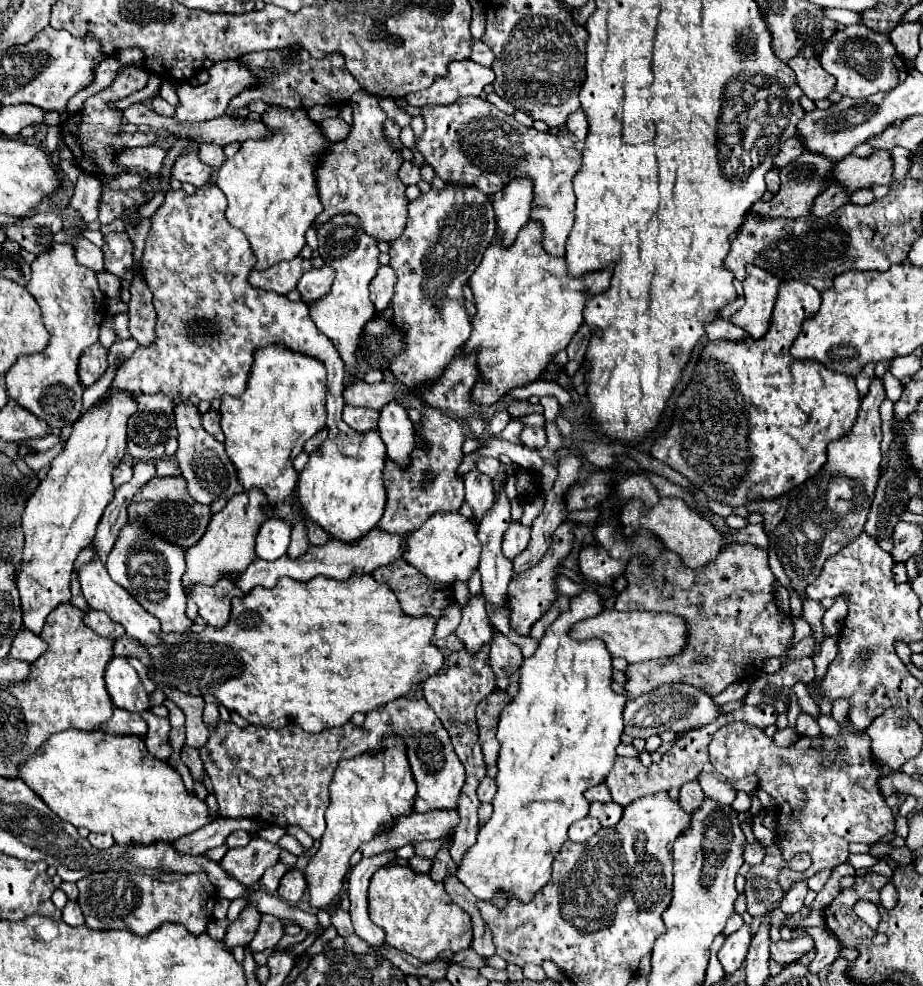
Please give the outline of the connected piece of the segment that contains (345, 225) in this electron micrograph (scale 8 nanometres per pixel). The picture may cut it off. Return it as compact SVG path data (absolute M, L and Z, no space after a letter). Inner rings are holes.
M336 214L336 218L330 218L318 228L318 242L320 256L324 258L326 266L334 270L334 284L328 296L308 304L310 316L316 322L318 330L334 342L344 364L354 364L362 326L374 316L368 286L376 270L380 268L378 240L370 234L364 234L364 228L356 222L356 218L352 218L352 214Z

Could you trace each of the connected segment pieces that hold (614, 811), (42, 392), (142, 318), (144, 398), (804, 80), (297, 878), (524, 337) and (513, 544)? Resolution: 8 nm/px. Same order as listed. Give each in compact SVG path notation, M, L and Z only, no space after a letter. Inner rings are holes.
M592 802L590 804L590 816L598 818L602 822L602 826L616 826L616 822L620 822L622 818L622 806L616 802Z
M54 244L32 262L32 278L26 288L40 304L42 320L52 338L44 352L16 360L6 372L6 390L20 406L48 422L50 430L62 430L80 418L82 386L76 374L78 358L88 346L98 342L106 300L98 288L94 272L76 262L74 250L68 244Z
M136 262L136 270L134 270L134 278L130 284L130 332L132 338L138 340L140 344L148 346L154 342L154 324L156 324L156 312L152 306L152 292L148 290L146 280L142 278L142 270L140 264Z
M138 394L138 410L128 420L128 452L136 460L164 456L168 438L176 438L174 402L166 394Z
M796 56L792 58L792 62L788 62L788 66L796 72L798 86L810 100L826 100L834 92L836 80L820 66L816 58L806 60L802 56Z
M290 868L288 874L284 874L284 878L280 880L278 896L284 898L286 902L296 904L302 898L306 888L308 888L308 880L304 878L304 872L298 868Z
M530 222L520 230L510 248L504 248L500 242L490 244L468 280L476 314L472 316L472 334L464 344L464 354L476 356L478 380L470 400L480 408L498 404L512 388L536 382L580 328L588 296L604 292L612 278L608 268L598 270L598 274L590 272L580 278L568 278L566 260L548 256L542 250L540 236L542 228Z
M510 522L502 540L504 556L514 560L524 550L524 546L528 546L528 538L530 538L530 526L524 526L522 522Z

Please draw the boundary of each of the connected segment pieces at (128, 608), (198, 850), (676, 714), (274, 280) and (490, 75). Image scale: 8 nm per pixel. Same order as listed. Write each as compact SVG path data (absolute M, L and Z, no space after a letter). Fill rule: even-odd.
M92 560L90 564L86 564L86 566L80 568L80 584L82 584L82 594L84 594L86 602L88 602L88 606L90 606L92 610L102 610L102 612L106 612L114 622L122 624L124 630L126 630L126 634L128 634L130 638L138 640L138 642L140 642L142 646L146 646L146 648L152 646L152 644L158 646L158 644L162 642L158 618L154 618L152 614L148 614L120 584L116 584L116 582L108 576L106 566L102 566L98 560Z
M220 818L220 820L214 820L208 826L192 832L192 834L180 836L176 842L172 842L172 846L176 846L176 850L180 850L180 854L200 856L202 852L206 852L210 848L222 846L226 842L226 838L230 836L230 832L234 832L234 830L246 830L250 834L256 834L262 828L264 828L262 824L256 824L254 820L248 820L248 818L244 818L244 820Z
M670 682L668 686L658 686L652 690L652 694L642 694L640 698L632 698L624 708L624 732L632 738L650 738L652 734L662 734L666 730L674 730L678 734L700 728L708 722L714 722L722 716L722 706L714 702L714 696L704 694L702 690L696 690L696 686L686 686L686 682Z
M298 256L290 262L278 262L276 266L270 266L268 270L252 270L248 274L248 282L262 290L288 294L290 290L296 288L300 276L308 270L312 270L312 260Z
M472 60L452 62L448 66L448 74L436 78L436 82L422 92L408 94L406 102L412 106L426 104L454 104L458 96L480 96L486 84L494 82L494 72L484 68Z

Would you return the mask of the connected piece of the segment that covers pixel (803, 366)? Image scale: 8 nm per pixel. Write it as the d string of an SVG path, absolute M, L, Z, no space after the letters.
M782 282L780 290L778 290L778 300L776 300L776 306L774 306L774 314L772 314L772 324L770 324L770 330L768 330L766 336L762 336L760 340L746 338L740 344L734 344L734 342L714 342L714 344L708 344L704 348L704 352L700 354L700 360L698 360L698 364L694 368L694 376L692 376L690 384L686 386L684 394L678 398L678 410L676 410L672 428L666 430L656 440L656 444L652 446L652 456L658 458L664 464L670 464L676 472L684 474L692 484L696 484L702 492L706 492L708 498L712 498L712 500L716 500L720 504L732 506L732 508L746 506L748 502L754 502L756 498L780 498L780 494L786 494L788 490L800 486L802 482L806 482L808 478L812 478L816 472L820 472L820 468L826 462L826 446L830 442L834 442L834 440L844 438L850 432L852 424L856 422L858 406L860 406L860 396L858 396L854 378L848 378L846 374L834 374L834 372L826 370L824 366L820 366L816 362L796 362L796 360L790 358L788 350L790 350L792 342L800 334L804 320L810 318L818 310L818 306L820 306L820 292L816 292L812 286L808 286L804 282Z

